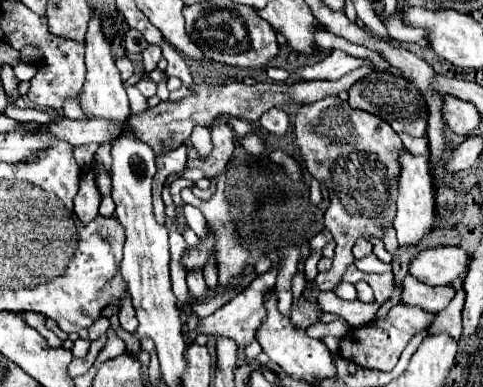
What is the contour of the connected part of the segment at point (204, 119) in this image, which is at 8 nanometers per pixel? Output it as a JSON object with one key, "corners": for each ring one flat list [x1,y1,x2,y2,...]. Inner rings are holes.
{"corners":[[359,68,353,70,349,74,345,74,339,80,333,82,301,82,295,84,293,88,281,86,281,84,255,84,255,86,247,86,243,82,229,82,229,84,211,84,207,86,205,82,195,84,197,94,189,94,187,98,183,98,181,102,161,102,155,108,149,108,147,112,141,114,131,114,127,120,127,128,137,136,137,140,149,144,153,148,153,152,157,156,167,154,171,150,177,150,179,146,183,146,193,130,195,124,207,126,215,116,219,114,229,114,233,118,239,120,247,120,247,122,257,122,261,118,261,114,265,114,269,108,273,106,281,106,285,102,317,102,325,96,337,96,341,90,349,90,353,86,353,82,361,80,363,76,369,74,369,68]]}

